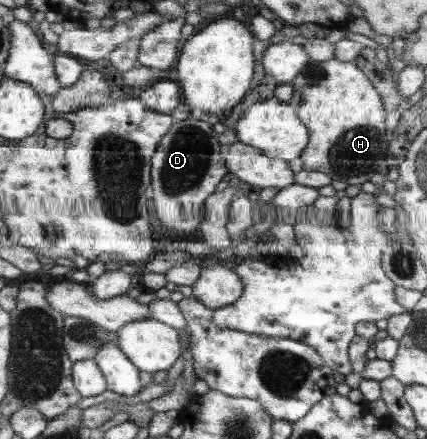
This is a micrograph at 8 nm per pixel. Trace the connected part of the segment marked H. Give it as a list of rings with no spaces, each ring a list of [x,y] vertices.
[[[309,61],[291,83],[292,97],[289,104],[298,113],[298,118],[307,127],[309,141],[300,155],[302,170],[320,171],[334,181],[346,185],[359,185],[378,174],[388,157],[388,144],[393,130],[388,129],[388,110],[371,85],[371,81],[353,62]]]

